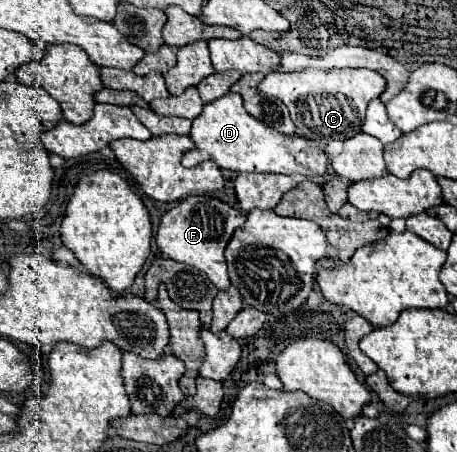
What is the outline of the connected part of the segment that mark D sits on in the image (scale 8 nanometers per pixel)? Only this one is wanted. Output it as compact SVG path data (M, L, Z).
M228 92L228 94L220 96L218 100L204 104L200 116L192 120L190 138L194 142L194 148L184 152L184 156L182 156L182 166L186 166L186 168L192 168L204 160L212 160L220 168L234 170L234 172L276 172L276 174L300 174L300 176L314 178L314 176L324 176L328 170L328 158L322 148L310 148L308 142L304 138L300 138L298 134L286 138L284 134L278 134L276 130L266 128L260 120L252 118L244 110L242 98L236 92Z

